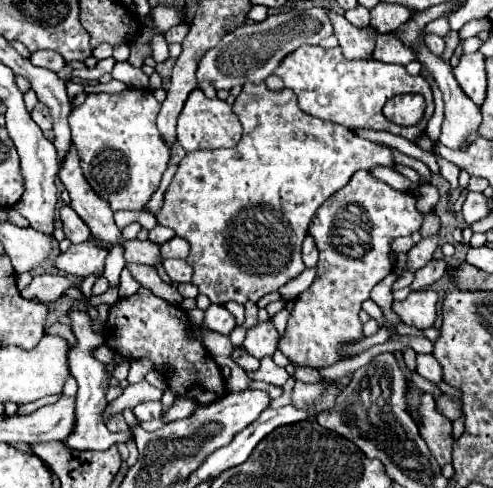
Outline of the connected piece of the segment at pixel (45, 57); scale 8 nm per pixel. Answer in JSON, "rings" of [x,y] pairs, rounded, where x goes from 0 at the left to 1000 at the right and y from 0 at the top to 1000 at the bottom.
{"rings":[[[79,102],[79,107],[63,111],[63,127],[67,127],[71,135],[95,139],[95,143],[103,143],[103,148],[120,148],[120,143],[132,135],[128,115],[120,115],[120,107],[103,107],[103,102]]]}

